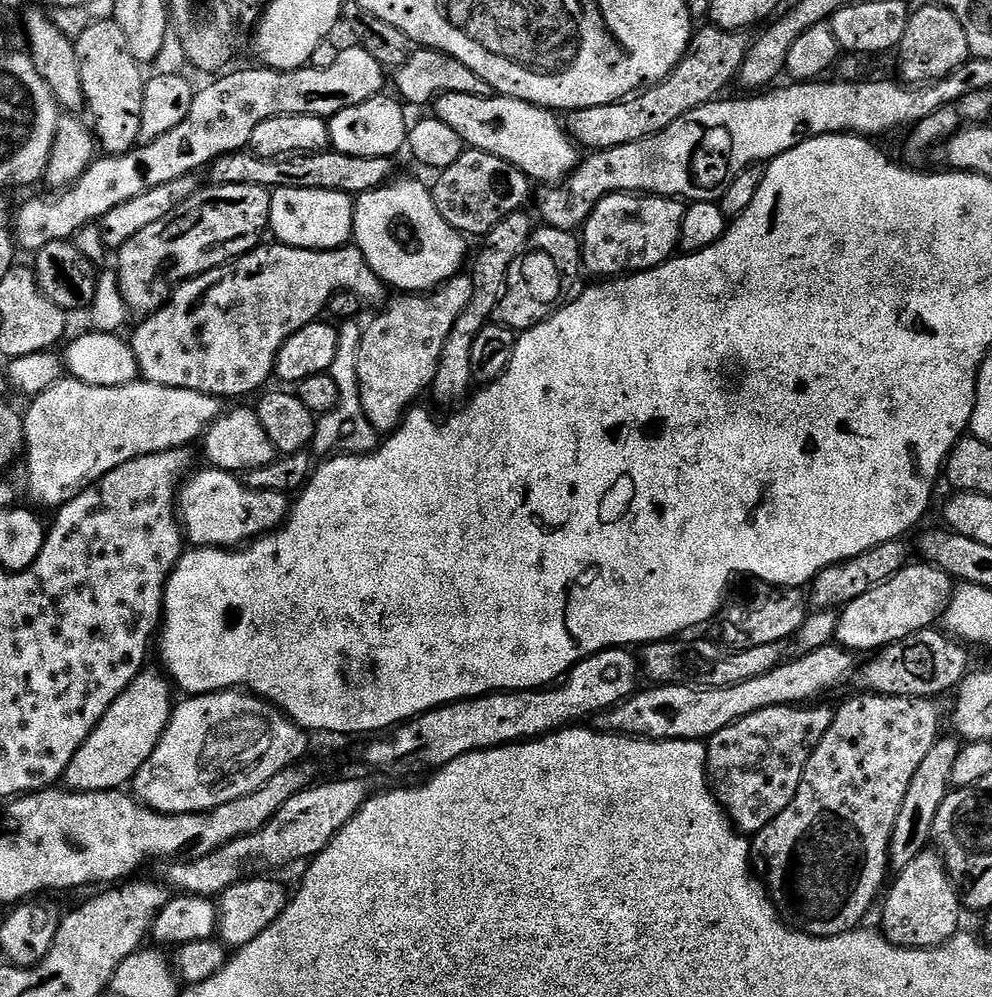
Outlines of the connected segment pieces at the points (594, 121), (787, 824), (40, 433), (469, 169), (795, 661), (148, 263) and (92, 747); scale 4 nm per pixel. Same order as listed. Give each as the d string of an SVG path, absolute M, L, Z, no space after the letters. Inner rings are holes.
M697 27L688 43L688 52L680 59L676 69L667 80L659 80L627 100L606 106L590 106L568 112L566 127L569 136L584 150L603 150L614 146L626 146L642 138L650 138L666 126L678 122L682 114L703 104L711 104L731 80L740 74L740 67L746 58L750 45L749 37L743 31L728 32L725 28Z
M878 692L856 695L860 696L846 701L840 709L838 707L835 709L830 722L830 730L826 730L826 734L822 734L822 742L816 744L806 762L806 770L802 774L798 794L794 794L794 802L790 802L790 806L786 806L786 810L782 810L782 814L778 814L778 818L774 818L774 822L767 824L750 840L754 871L764 887L768 889L772 903L776 905L787 923L799 928L802 932L809 932L812 936L837 936L843 932L855 932L865 923L864 915L871 910L872 903L876 899L876 903L881 899L886 888L886 881L890 876L889 856L894 822L897 821L898 812L902 807L902 802L905 801L906 790L909 789L918 766L925 761L926 754L933 749L936 740L942 736L940 715L943 714L944 708L940 705L939 699L926 696L887 696Z
M62 378L50 390L41 392L39 396L31 401L28 412L23 413L24 418L24 450L22 453L22 465L24 464L24 476L28 479L28 492L40 504L45 504L51 510L59 509L60 505L70 502L83 488L88 488L94 481L100 480L110 470L130 462L134 458L142 458L146 454L158 454L166 450L175 448L188 448L192 443L199 441L204 433L215 420L219 420L222 415L221 397L211 396L198 390L186 390L185 388L175 388L174 386L162 386L161 384L149 384L147 382L137 382L134 384L123 384L122 386L90 386L81 380Z
M468 148L452 165L443 169L436 181L431 181L434 206L438 206L438 214L446 218L446 222L455 232L465 237L483 238L487 232L494 230L506 214L521 211L528 200L528 175L518 166L506 162L502 158L494 158L494 154L486 154L477 148Z
M835 642L822 646L822 650L814 650L805 656L793 655L785 659L774 670L766 674L758 674L758 678L750 678L750 682L738 682L738 686L725 688L705 688L693 686L691 683L673 682L659 686L648 686L645 690L637 690L630 698L621 700L620 703L607 708L604 712L597 712L594 724L601 732L611 732L618 736L635 736L646 740L699 740L707 741L709 736L718 734L718 730L726 730L734 722L754 714L758 710L766 710L770 706L804 706L815 696L830 688L836 688L843 680L851 681L858 668L858 660L853 653L841 644Z
M212 184L207 187L201 187L190 198L186 198L186 202L182 202L182 206L178 206L173 212L166 214L166 218L154 222L154 226L146 226L146 230L142 230L142 234L134 234L134 238L126 241L115 253L116 265L114 265L114 271L116 280L120 284L120 293L124 299L124 304L128 307L129 313L144 312L140 314L151 314L156 312L163 304L167 304L168 297L172 295L176 285L183 280L191 280L204 272L209 272L211 268L217 268L220 264L226 264L229 260L236 259L237 256L245 256L247 252L251 252L253 248L261 243L260 235L266 232L268 228L272 192L262 186L250 186L249 184Z
M163 671L139 672L134 682L130 682L130 686L118 694L110 710L102 714L98 726L94 726L86 742L82 742L70 766L66 766L63 783L74 792L115 792L131 785L146 758L154 754L170 722L174 707L172 692L173 685Z

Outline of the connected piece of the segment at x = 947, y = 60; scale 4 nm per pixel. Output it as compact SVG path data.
M934 2L916 9L909 15L906 33L898 49L900 55L900 72L905 81L910 84L925 84L931 80L946 78L958 66L962 66L971 59L969 38L953 12L940 7Z

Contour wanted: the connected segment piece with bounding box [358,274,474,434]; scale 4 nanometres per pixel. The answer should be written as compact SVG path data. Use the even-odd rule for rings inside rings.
M457 274L427 294L397 295L397 300L369 328L363 329L358 346L358 386L362 410L377 434L395 432L404 421L409 408L419 401L416 399L431 389L432 379L436 376L442 358L442 346L446 346L446 338L450 338L450 330L454 330L454 324L458 322L462 310L466 310L470 294L474 294L471 275Z

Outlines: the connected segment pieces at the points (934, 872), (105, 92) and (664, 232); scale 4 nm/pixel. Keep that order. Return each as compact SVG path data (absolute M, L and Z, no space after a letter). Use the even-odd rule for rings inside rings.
M936 850L921 852L905 869L895 873L883 904L882 935L897 948L937 948L962 928L962 897L948 876L944 859Z
M115 19L94 22L74 43L86 112L97 145L110 156L131 152L140 144L145 69L136 61L134 54L130 54L126 34L122 34L122 26L118 26Z
M613 192L603 196L582 225L582 264L596 278L619 278L633 272L645 272L657 268L672 259L680 242L680 227L684 217L685 201L671 196L651 194L629 194Z

